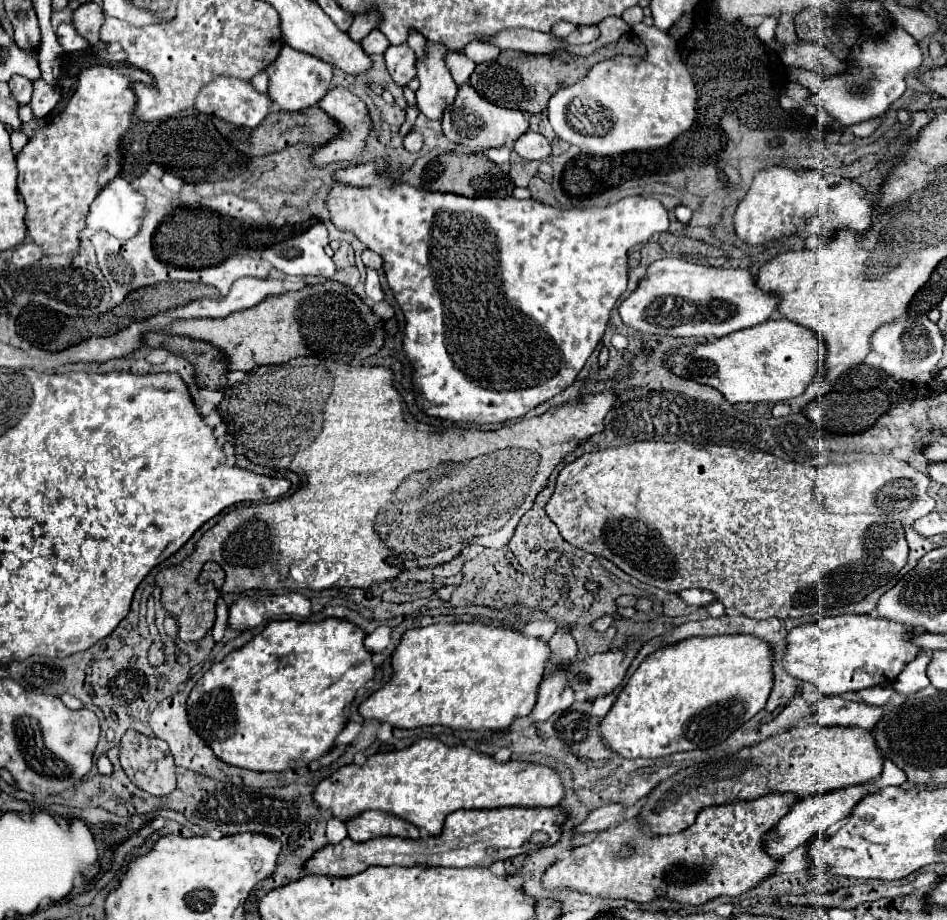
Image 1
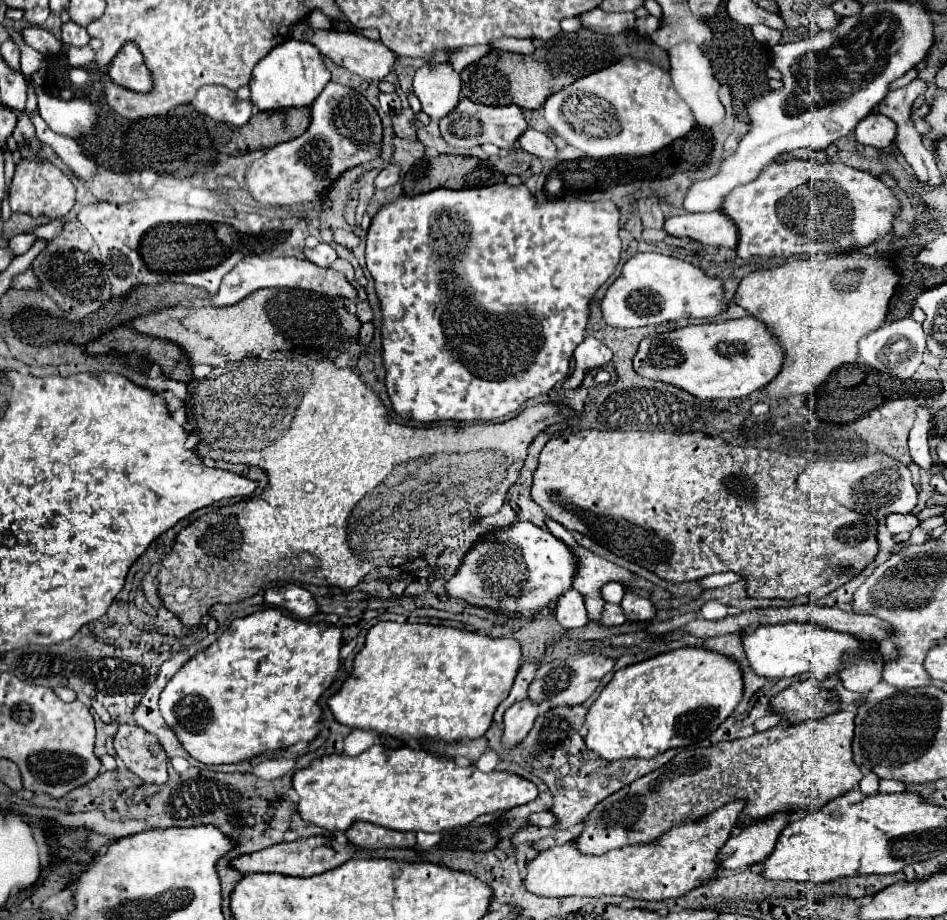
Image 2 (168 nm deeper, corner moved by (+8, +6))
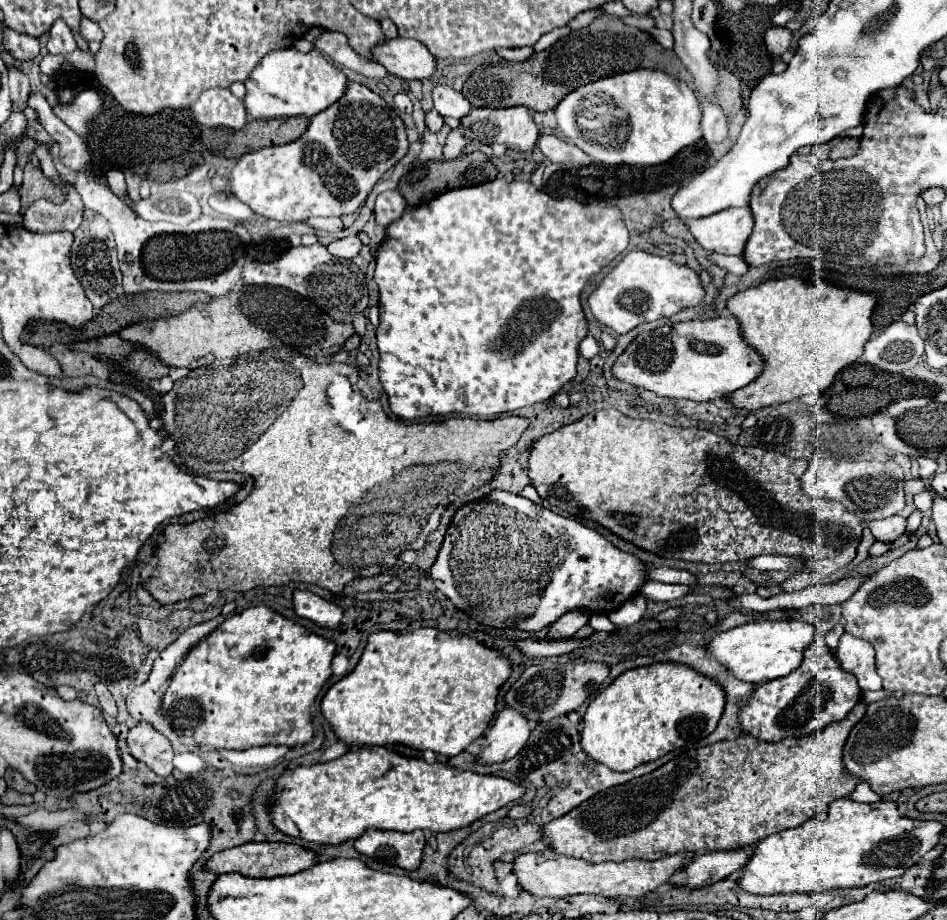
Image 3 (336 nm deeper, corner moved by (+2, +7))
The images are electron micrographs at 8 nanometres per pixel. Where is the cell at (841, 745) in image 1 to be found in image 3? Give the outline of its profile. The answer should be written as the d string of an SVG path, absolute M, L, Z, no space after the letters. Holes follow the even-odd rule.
M858 702L848 718L840 720L840 722L834 722L832 726L826 726L824 730L820 730L820 734L812 734L812 738L784 738L784 742L756 742L754 738L748 738L748 734L742 734L740 738L736 740L724 740L724 742L716 742L712 746L704 746L704 748L692 748L688 752L682 752L678 754L676 758L668 760L664 766L656 768L654 772L646 774L646 776L640 776L640 778L634 778L626 784L620 784L616 788L610 788L606 792L600 792L596 794L594 798L590 798L588 802L584 802L582 806L574 808L572 812L568 812L564 818L556 818L552 822L548 822L544 826L544 834L550 838L550 846L558 852L558 854L564 854L564 856L572 856L572 858L582 858L586 862L606 862L606 860L612 860L612 862L622 862L626 858L642 858L642 860L658 860L662 856L670 856L670 854L676 854L676 852L694 852L694 854L704 854L704 852L714 852L714 850L732 850L732 848L744 848L744 846L754 846L756 842L764 840L766 836L770 834L776 834L776 832L782 832L782 830L788 830L788 828L796 828L800 826L802 822L814 818L814 816L824 816L828 806L838 800L838 798L846 798L852 794L852 790L858 786L858 778L852 778L848 776L848 772L844 770L844 764L842 764L842 750L844 750L844 742L852 730L852 726L856 722L860 722L860 718L864 716L866 712L866 704Z

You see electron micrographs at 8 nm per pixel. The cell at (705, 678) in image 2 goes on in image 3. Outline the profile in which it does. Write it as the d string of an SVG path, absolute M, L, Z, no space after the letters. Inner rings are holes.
M654 662L650 666L634 668L620 674L590 702L582 722L584 724L584 730L580 734L582 746L590 758L606 764L616 772L626 772L636 768L638 764L658 760L660 756L668 754L674 748L698 744L700 740L704 740L718 726L724 706L726 706L724 690L720 690L720 684L714 678L700 674L688 664Z

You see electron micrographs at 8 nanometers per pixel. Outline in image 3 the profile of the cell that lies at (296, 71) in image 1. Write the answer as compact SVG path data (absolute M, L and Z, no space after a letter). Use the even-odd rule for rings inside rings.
M292 46L268 52L252 70L244 86L246 86L244 104L250 118L288 118L288 116L312 118L314 114L334 104L344 94L346 74L332 62L328 62L322 52L310 50L308 54L304 54Z

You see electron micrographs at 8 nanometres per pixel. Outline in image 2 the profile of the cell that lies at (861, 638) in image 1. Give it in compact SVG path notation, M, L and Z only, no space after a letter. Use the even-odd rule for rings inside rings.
M782 623L756 627L742 633L742 647L752 671L760 677L814 677L824 679L842 669L842 653L868 647L850 633L838 633L816 623Z

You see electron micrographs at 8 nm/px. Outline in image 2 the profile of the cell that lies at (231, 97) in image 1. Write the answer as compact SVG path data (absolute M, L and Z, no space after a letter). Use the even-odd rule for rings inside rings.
M204 85L192 99L192 105L200 115L236 127L246 125L252 117L250 101L236 101L234 91L218 85Z

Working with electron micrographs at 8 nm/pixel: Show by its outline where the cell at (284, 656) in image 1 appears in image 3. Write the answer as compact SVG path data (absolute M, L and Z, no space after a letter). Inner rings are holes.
M268 606L248 608L228 616L210 636L188 652L164 694L162 714L178 734L214 750L248 750L268 744L302 746L314 738L310 708L324 682L332 676L330 666L334 654L336 644L332 640L308 632L304 626Z

